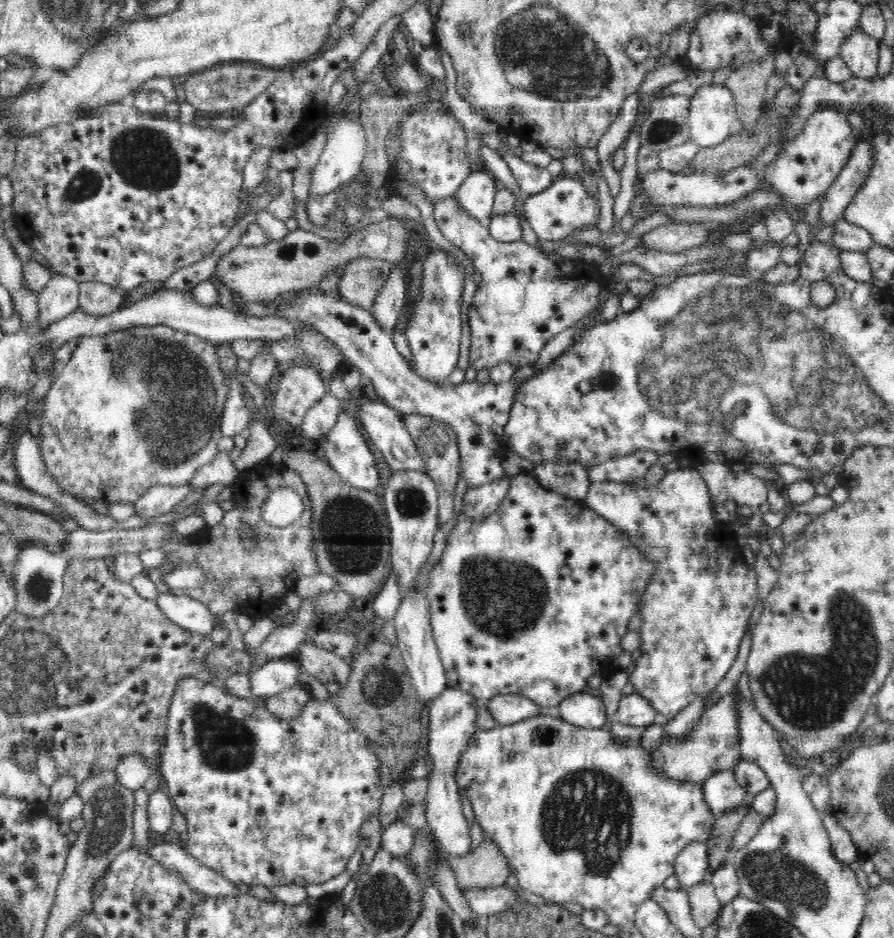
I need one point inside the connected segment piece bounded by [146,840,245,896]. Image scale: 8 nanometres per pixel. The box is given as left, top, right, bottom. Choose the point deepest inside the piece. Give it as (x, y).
(173, 856)

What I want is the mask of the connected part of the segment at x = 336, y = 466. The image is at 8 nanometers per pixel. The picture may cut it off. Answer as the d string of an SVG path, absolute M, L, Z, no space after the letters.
M347 411L337 414L336 424L326 434L323 441L323 456L329 462L332 470L350 486L374 493L380 486L380 474L374 461L374 454L372 454L366 438L362 436L362 430L358 428L356 420Z

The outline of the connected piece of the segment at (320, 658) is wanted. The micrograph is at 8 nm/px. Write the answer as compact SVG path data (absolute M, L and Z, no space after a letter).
M310 642L299 645L300 664L305 673L310 674L331 696L344 689L351 674L351 664L332 652L320 649Z

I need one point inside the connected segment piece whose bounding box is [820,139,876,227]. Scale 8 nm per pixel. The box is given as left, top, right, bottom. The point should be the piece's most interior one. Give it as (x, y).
(858, 168)

